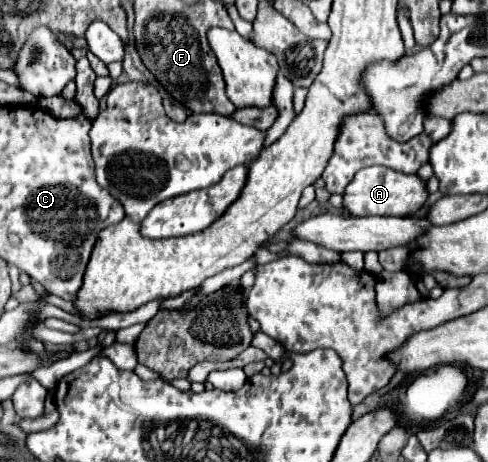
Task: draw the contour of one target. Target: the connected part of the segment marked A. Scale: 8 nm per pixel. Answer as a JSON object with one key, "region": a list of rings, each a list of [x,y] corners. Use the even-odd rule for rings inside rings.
{"region":[[[365,167],[345,187],[343,211],[349,215],[357,215],[357,217],[367,217],[367,215],[405,217],[417,211],[425,203],[427,197],[429,195],[425,191],[425,181],[421,181],[417,175],[405,175],[393,169],[385,169],[385,167]]]}

